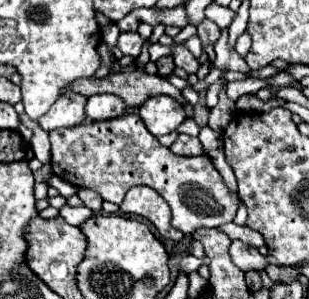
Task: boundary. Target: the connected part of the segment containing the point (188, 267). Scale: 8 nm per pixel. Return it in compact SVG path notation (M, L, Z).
M186 255L186 257L180 261L178 271L186 271L186 273L190 273L190 271L198 271L200 265L202 265L202 259L198 259L198 257L194 257L194 255Z

